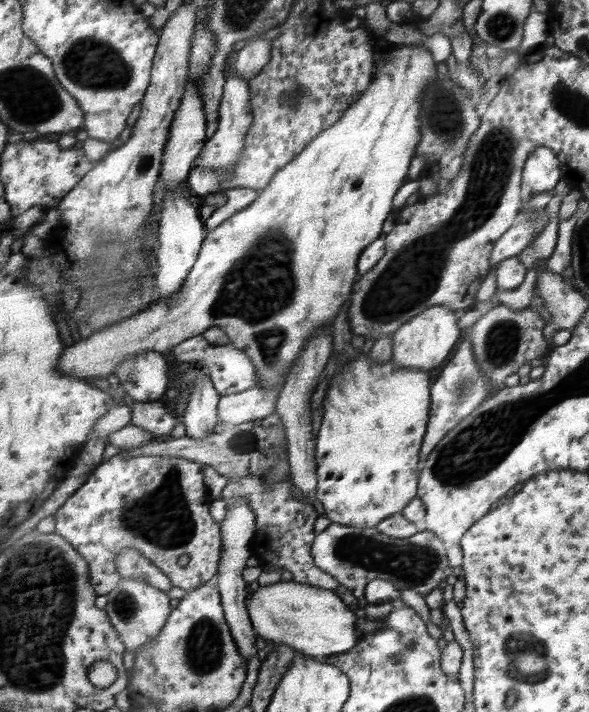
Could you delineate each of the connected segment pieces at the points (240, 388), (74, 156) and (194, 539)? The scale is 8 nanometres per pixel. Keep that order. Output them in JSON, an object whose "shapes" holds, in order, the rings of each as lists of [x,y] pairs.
{"shapes":[[[[198,335],[185,340],[184,343],[177,344],[170,352],[179,363],[201,362],[205,364],[205,367],[209,369],[213,388],[221,396],[246,391],[248,388],[256,387],[261,380],[252,358],[246,356],[241,349],[231,343],[220,346],[210,345],[202,335]]],[[[58,141],[10,144],[10,148],[6,148],[1,168],[1,182],[6,186],[4,197],[12,205],[15,217],[34,207],[45,207],[48,210],[59,208],[66,196],[98,163],[99,161],[90,160],[83,149],[78,150],[73,146],[66,150]]],[[[125,453],[119,454],[108,462],[101,462],[93,471],[93,474],[62,506],[54,515],[57,520],[55,532],[65,536],[88,560],[91,566],[91,580],[97,588],[97,593],[100,596],[106,596],[121,586],[123,579],[120,573],[120,568],[117,565],[117,560],[120,556],[131,548],[138,549],[143,555],[146,555],[148,560],[152,561],[154,566],[157,566],[168,578],[174,586],[179,586],[185,591],[189,588],[195,589],[205,584],[219,570],[218,560],[221,560],[220,552],[220,526],[216,522],[212,522],[212,516],[208,514],[210,510],[210,494],[204,486],[204,474],[202,474],[202,463],[190,462],[188,459],[178,458],[176,456],[125,456]]]]}

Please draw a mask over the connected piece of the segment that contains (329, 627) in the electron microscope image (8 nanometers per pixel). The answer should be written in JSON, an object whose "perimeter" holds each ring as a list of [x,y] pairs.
{"perimeter":[[[286,577],[270,586],[259,586],[256,591],[249,593],[245,603],[251,625],[258,637],[290,646],[302,655],[323,659],[327,655],[336,655],[350,651],[358,644],[358,636],[356,636],[356,628],[354,628],[356,616],[348,610],[348,606],[334,594],[334,591],[309,584],[297,583]]]}

